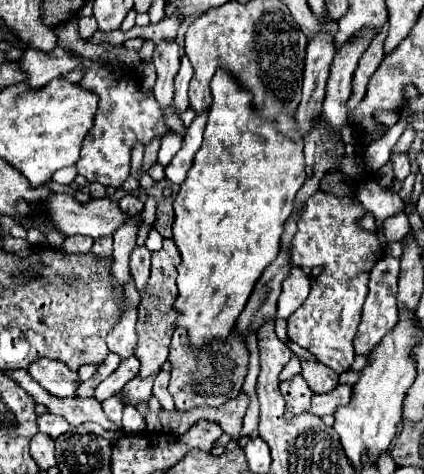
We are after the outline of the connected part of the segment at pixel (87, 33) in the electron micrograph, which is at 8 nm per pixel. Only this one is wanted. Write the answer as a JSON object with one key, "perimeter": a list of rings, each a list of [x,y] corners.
{"perimeter":[[[80,18],[78,22],[78,32],[80,32],[80,38],[88,40],[92,38],[96,32],[98,32],[98,24],[94,18]]]}

